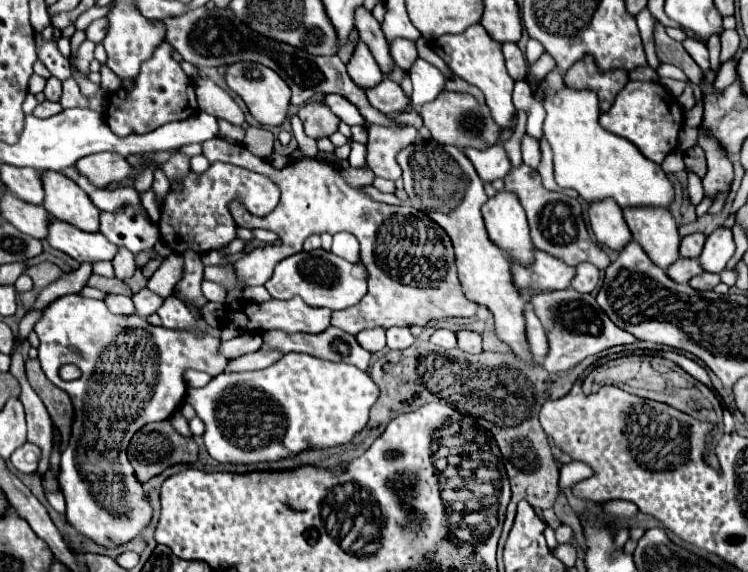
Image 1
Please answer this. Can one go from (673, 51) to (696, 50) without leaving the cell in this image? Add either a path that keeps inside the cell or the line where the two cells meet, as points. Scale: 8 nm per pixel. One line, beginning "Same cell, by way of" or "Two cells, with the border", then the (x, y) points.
Two cells, with the border (682, 42), (685, 52), (688, 52), (688, 55), (692, 57), (692, 59), (700, 66), (700, 69), (702, 69), (702, 71), (704, 71), (705, 73)

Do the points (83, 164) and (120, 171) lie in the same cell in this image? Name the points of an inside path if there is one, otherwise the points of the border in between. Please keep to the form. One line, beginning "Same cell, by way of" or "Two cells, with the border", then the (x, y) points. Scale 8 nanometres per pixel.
Same cell, by way of (113, 174)

